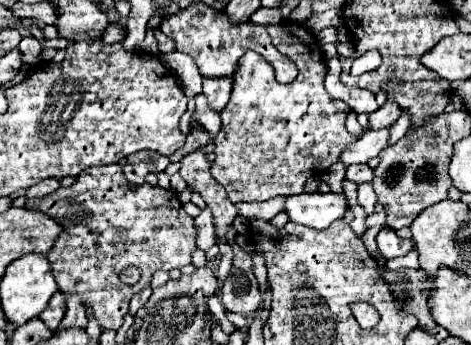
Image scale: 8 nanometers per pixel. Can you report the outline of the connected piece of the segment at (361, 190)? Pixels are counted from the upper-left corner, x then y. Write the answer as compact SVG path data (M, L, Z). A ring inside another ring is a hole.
M359 184L359 188L357 188L357 202L365 208L367 214L373 214L373 208L375 208L375 202L377 202L373 184Z

